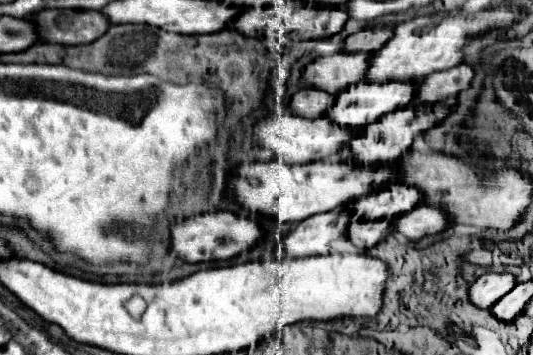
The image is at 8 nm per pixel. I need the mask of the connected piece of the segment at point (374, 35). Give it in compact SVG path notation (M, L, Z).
M373 26L373 28L365 28L357 34L351 34L349 38L345 38L345 50L353 50L353 52L375 52L379 50L379 46L385 46L385 42L393 36L393 26Z

